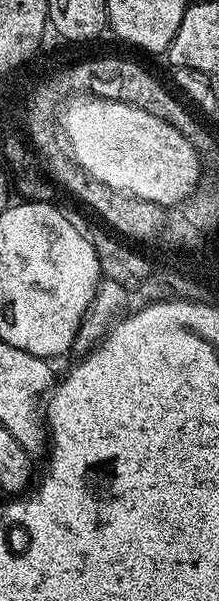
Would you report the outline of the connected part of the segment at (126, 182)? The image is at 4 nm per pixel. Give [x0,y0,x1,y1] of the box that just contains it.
[58,96,201,208]

